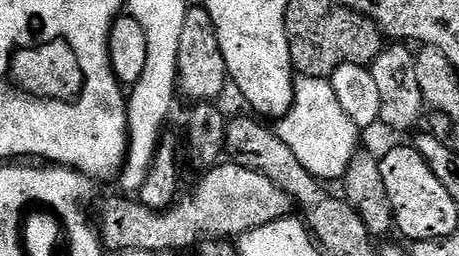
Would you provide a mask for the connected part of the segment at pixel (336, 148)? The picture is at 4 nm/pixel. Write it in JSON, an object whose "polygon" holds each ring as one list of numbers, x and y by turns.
{"polygon":[[296,78,295,100,289,113,278,120,277,134,289,149,293,149,293,153,297,153,297,161,301,161,301,165,321,181,342,180,355,152,361,147,361,128,353,125,345,109,341,109,341,101,337,101,330,79]]}

